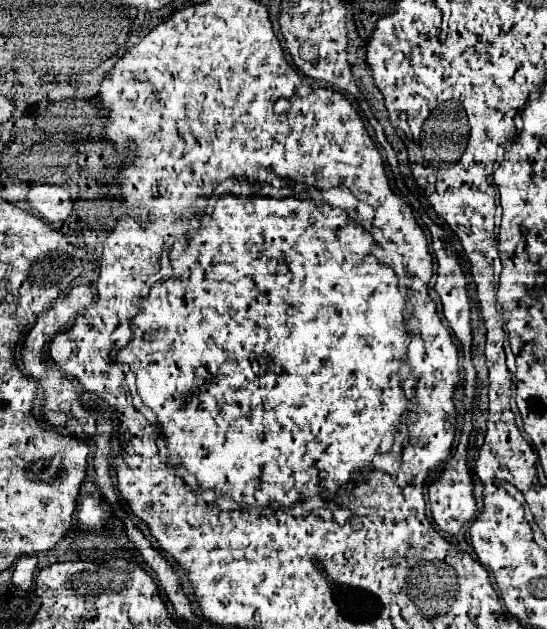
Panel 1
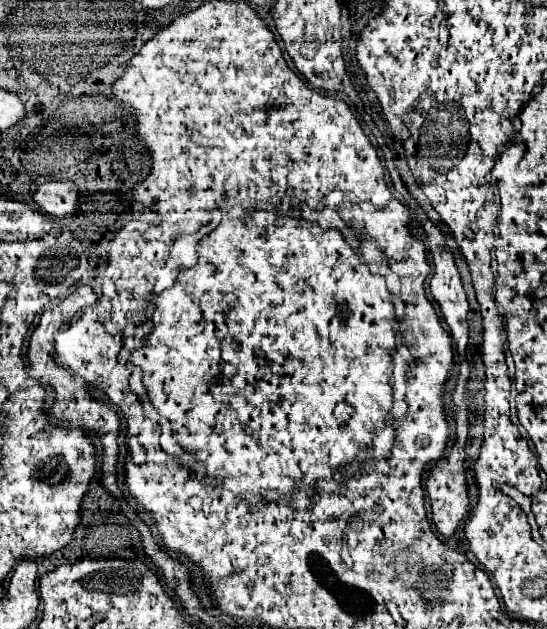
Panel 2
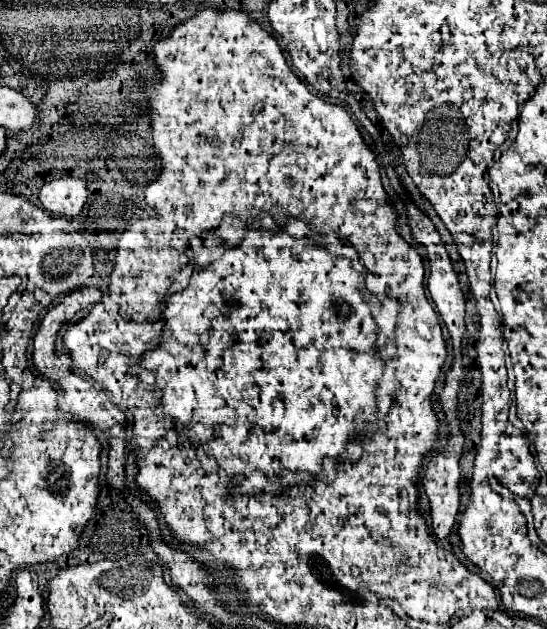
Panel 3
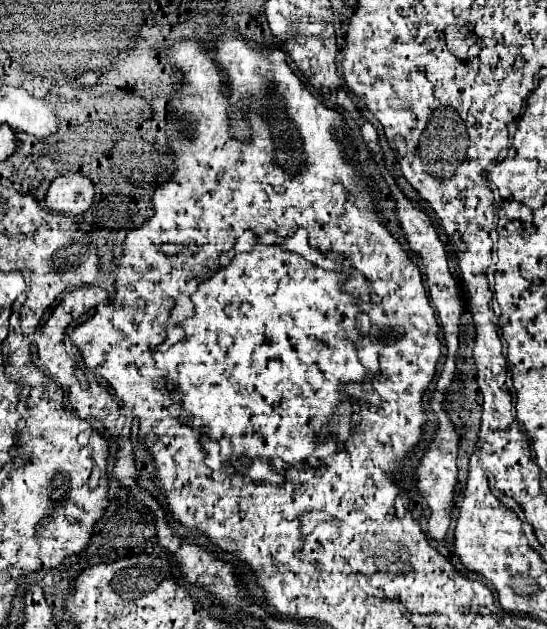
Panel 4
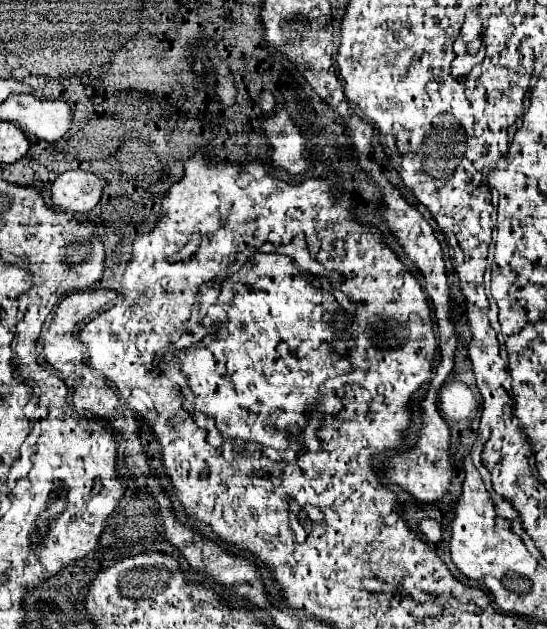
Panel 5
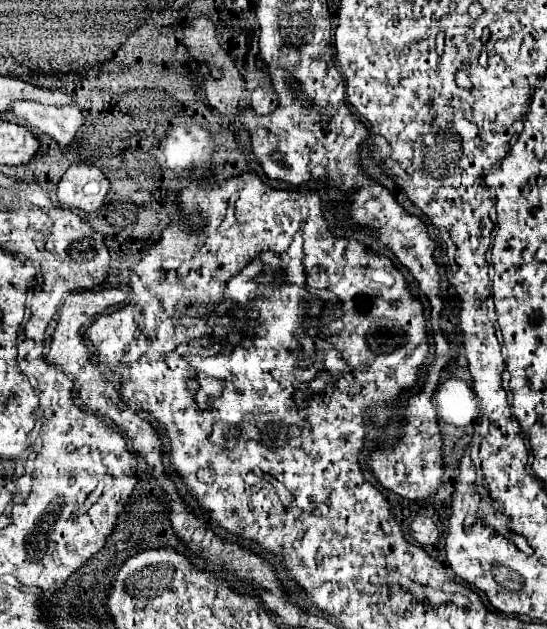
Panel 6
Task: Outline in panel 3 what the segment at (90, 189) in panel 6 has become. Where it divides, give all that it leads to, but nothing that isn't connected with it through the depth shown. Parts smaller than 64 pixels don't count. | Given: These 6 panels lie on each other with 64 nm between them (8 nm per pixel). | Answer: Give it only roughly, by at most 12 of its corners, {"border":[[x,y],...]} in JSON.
{"border":[[58,178],[42,186],[42,206],[54,216],[78,216],[86,180]]}

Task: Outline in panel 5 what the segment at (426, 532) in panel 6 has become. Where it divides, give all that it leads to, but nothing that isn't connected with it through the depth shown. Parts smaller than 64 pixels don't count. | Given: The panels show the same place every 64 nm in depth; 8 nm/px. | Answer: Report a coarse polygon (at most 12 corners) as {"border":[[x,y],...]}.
{"border":[[423,519],[419,525],[424,540],[438,543],[442,538],[440,524]]}

